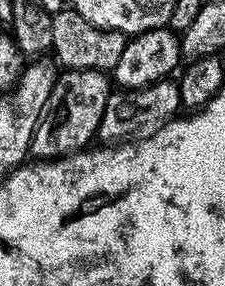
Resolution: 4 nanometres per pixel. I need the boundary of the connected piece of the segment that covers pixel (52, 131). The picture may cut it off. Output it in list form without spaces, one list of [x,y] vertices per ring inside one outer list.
[[[65,69],[60,74],[51,91],[51,99],[45,108],[45,114],[33,133],[33,141],[29,152],[37,159],[68,157],[71,153],[79,153],[90,144],[89,140],[97,137],[97,128],[103,119],[103,107],[107,107],[107,99],[111,92],[111,77],[108,72],[99,69]]]

